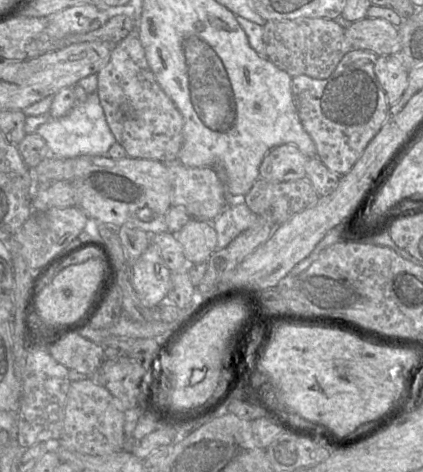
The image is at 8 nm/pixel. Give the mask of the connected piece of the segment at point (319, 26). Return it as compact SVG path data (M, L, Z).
M298 18L295 20L266 21L263 27L266 58L292 78L306 75L326 79L338 63L353 48L345 35L345 28L327 18Z

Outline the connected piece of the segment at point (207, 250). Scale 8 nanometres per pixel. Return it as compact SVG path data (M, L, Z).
M191 219L176 236L188 264L207 262L217 249L217 233L212 222Z

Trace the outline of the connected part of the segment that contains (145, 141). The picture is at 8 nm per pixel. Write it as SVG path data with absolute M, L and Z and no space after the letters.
M136 31L131 32L113 46L108 62L97 73L96 92L116 142L125 149L127 156L131 158L156 160L162 163L176 161L183 144L184 120L182 114L156 81Z

